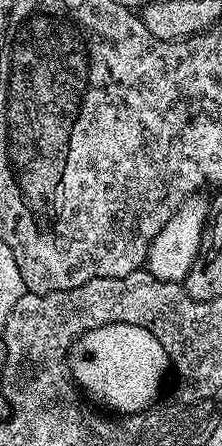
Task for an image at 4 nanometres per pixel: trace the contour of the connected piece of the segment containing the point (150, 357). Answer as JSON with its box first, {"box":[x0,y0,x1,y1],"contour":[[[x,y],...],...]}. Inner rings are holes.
{"box":[69,324,173,416],"contour":[[[105,324],[101,328],[86,330],[69,351],[69,373],[76,386],[92,403],[100,402],[102,409],[114,412],[119,416],[134,416],[150,410],[156,405],[155,397],[163,386],[163,377],[173,366],[173,360],[165,352],[161,340],[149,332],[149,328],[141,328],[137,324]]]}

